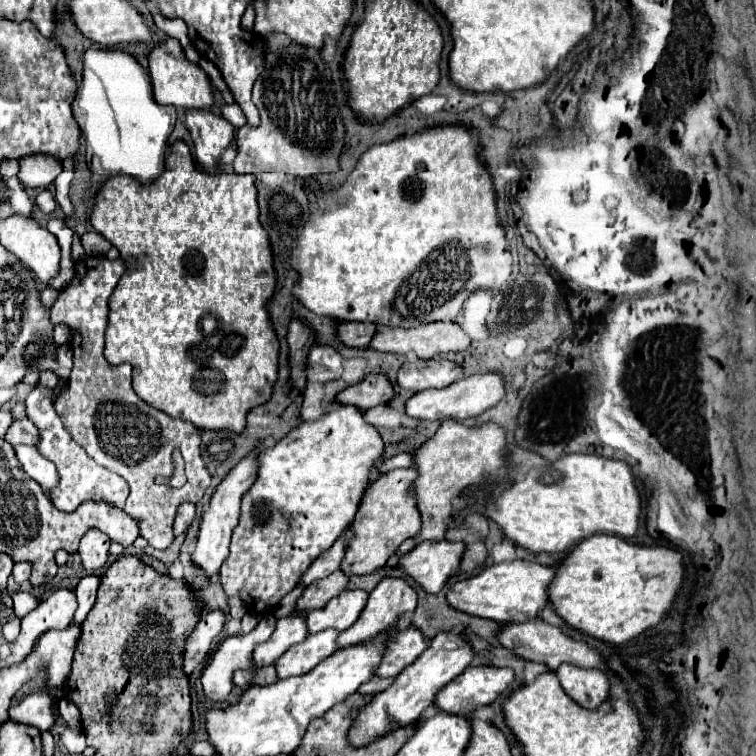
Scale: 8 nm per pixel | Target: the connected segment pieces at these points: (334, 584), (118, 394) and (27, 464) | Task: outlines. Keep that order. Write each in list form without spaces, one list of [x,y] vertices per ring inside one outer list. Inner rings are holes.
[[[341,570],[329,574],[327,578],[315,580],[311,586],[307,586],[303,590],[301,598],[297,600],[295,612],[297,614],[307,614],[307,612],[311,612],[315,608],[323,608],[331,598],[335,598],[341,590],[345,590],[347,580],[349,578]]]
[[[85,256],[75,262],[73,280],[59,292],[51,308],[51,322],[71,328],[69,346],[73,350],[73,370],[67,380],[67,390],[55,398],[55,410],[73,440],[79,442],[97,464],[113,468],[127,480],[131,494],[125,512],[139,520],[139,532],[153,548],[165,550],[175,540],[173,520],[179,504],[197,504],[211,482],[211,474],[201,460],[199,430],[191,422],[171,418],[143,402],[131,388],[131,366],[111,366],[103,358],[109,314],[107,302],[125,270],[127,266],[121,258],[107,260],[105,256]],[[175,448],[183,454],[187,484],[183,488],[159,486],[155,484],[155,476],[167,476],[167,462]]]
[[[19,444],[19,446],[13,446],[13,448],[15,448],[17,460],[21,462],[21,468],[33,480],[37,480],[43,486],[43,490],[51,490],[53,486],[57,486],[57,480],[59,478],[57,478],[55,466],[47,458],[43,458],[37,452],[35,446],[23,446],[23,444]]]

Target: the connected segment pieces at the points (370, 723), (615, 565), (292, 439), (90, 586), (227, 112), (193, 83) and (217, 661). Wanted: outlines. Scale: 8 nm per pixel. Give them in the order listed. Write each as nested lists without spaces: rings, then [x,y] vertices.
[[[447,632],[437,634],[433,640],[429,640],[429,646],[425,648],[425,652],[413,664],[409,664],[403,672],[397,674],[397,678],[393,680],[393,684],[387,690],[373,694],[371,702],[367,702],[359,710],[359,714],[355,716],[355,722],[351,724],[351,730],[349,730],[349,746],[351,748],[367,746],[369,742],[375,742],[377,738],[385,736],[387,730],[397,730],[397,728],[417,722],[421,712],[429,704],[433,704],[435,694],[447,682],[451,682],[455,676],[459,676],[469,666],[471,658],[473,658],[473,650],[461,634],[447,634]]]
[[[595,534],[591,538],[585,538],[561,560],[561,564],[555,570],[555,582],[551,584],[551,590],[547,590],[547,596],[551,598],[553,612],[571,628],[609,644],[623,644],[665,618],[683,584],[683,572],[685,570],[681,554],[671,548],[637,546],[625,542],[619,536]]]
[[[337,406],[315,422],[301,422],[275,446],[265,448],[259,454],[257,478],[241,500],[241,520],[233,530],[231,554],[219,570],[225,594],[239,594],[255,612],[275,610],[279,600],[297,586],[309,564],[347,530],[369,484],[369,472],[381,454],[383,440],[379,432],[365,422],[363,412],[355,406]]]
[[[85,576],[81,578],[81,582],[75,588],[75,598],[77,598],[77,610],[73,616],[73,622],[77,626],[83,624],[83,620],[87,618],[87,612],[91,610],[91,606],[95,604],[95,596],[97,596],[97,586],[99,586],[99,578],[97,576]]]
[[[225,104],[223,110],[221,110],[221,114],[223,114],[223,118],[227,118],[235,128],[241,128],[241,126],[247,122],[243,110],[241,110],[237,104]]]
[[[167,38],[161,44],[151,48],[151,52],[149,52],[149,76],[153,82],[153,96],[159,104],[207,110],[213,104],[213,88],[209,84],[209,78],[199,68],[199,64],[191,64],[183,56],[185,56],[185,52],[175,38]]]
[[[267,614],[267,616],[261,618],[261,622],[257,624],[257,628],[251,630],[249,634],[237,634],[237,636],[229,636],[229,638],[223,640],[221,648],[217,648],[217,652],[211,656],[209,664],[205,666],[205,670],[203,670],[203,674],[201,674],[201,686],[203,686],[203,692],[205,692],[207,698],[211,698],[211,700],[215,700],[215,702],[225,700],[225,698],[229,696],[231,688],[233,688],[233,680],[231,680],[231,678],[233,678],[233,672],[235,672],[237,668],[250,670],[252,673],[255,673],[256,668],[254,664],[251,664],[251,652],[253,652],[253,648],[255,648],[259,642],[269,640],[269,636],[271,636],[273,630],[275,630],[275,624],[277,624],[275,616]]]

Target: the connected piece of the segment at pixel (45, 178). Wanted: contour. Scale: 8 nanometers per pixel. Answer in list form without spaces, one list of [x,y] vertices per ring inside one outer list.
[[[35,154],[35,158],[19,160],[21,170],[17,174],[19,182],[27,188],[49,188],[59,172],[63,170],[57,158],[47,158],[47,154]]]

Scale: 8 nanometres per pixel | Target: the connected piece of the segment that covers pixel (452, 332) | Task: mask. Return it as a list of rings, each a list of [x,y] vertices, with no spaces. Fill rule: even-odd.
[[[433,322],[433,324],[423,324],[417,328],[387,328],[379,326],[377,334],[373,336],[373,342],[369,344],[371,350],[379,352],[393,352],[393,354],[409,354],[413,352],[421,360],[431,360],[437,354],[447,354],[447,352],[461,352],[471,344],[471,338],[461,330],[459,324],[455,322]]]

